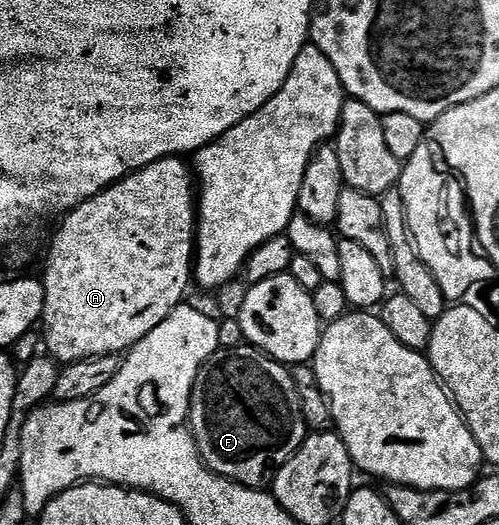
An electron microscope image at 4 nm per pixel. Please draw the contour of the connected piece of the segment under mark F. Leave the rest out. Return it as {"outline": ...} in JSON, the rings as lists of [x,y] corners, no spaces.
{"outline":[[[249,345],[219,349],[202,366],[190,395],[188,422],[202,460],[211,471],[246,487],[259,489],[271,486],[278,470],[298,452],[308,434],[293,370]]]}

